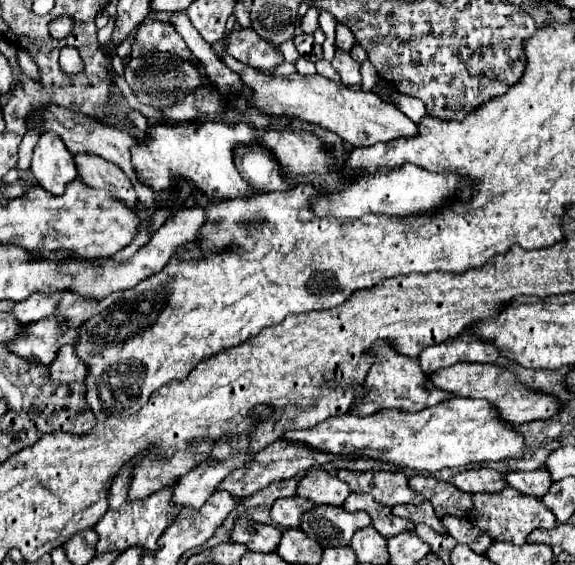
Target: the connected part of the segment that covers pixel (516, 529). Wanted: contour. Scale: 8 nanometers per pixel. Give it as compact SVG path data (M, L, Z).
M506 486L502 492L496 494L472 494L472 512L468 514L468 520L480 528L484 534L488 532L488 536L496 542L512 542L512 544L524 544L528 534L536 528L554 528L556 516L552 516L552 512L542 504L540 498L534 496L526 496L522 492L516 492L514 488Z

